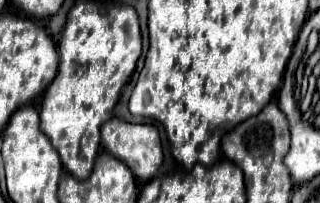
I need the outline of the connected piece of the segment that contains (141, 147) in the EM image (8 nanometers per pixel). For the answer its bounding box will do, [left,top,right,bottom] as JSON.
[101,117,163,183]

